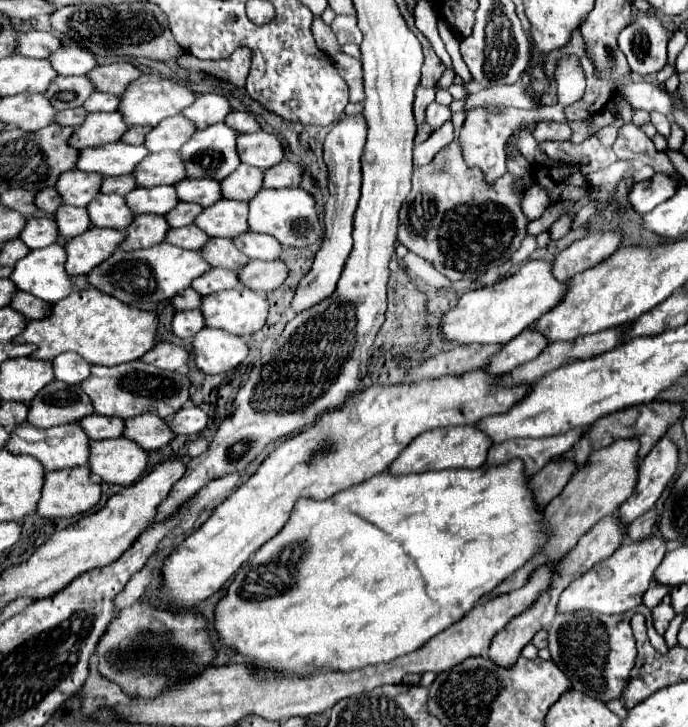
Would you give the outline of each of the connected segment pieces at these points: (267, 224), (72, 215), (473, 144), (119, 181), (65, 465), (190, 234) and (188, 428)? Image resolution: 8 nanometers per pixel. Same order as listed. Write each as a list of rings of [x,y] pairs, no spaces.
[[[287,187],[287,189],[261,189],[251,201],[249,201],[249,231],[253,233],[267,233],[275,237],[283,247],[307,247],[323,239],[323,225],[319,223],[317,209],[313,197],[299,189],[299,187]]]
[[[61,205],[55,211],[55,223],[57,223],[59,235],[65,239],[77,237],[91,227],[87,211],[81,207],[69,207],[69,205]]]
[[[541,105],[539,109],[501,109],[501,115],[487,115],[483,109],[473,109],[467,113],[462,129],[459,133],[459,145],[465,163],[469,167],[479,167],[483,171],[483,181],[487,185],[493,185],[497,179],[501,179],[507,169],[505,169],[505,141],[511,137],[513,129],[521,127],[523,123],[529,125],[531,121],[567,121],[563,115],[563,109],[559,105],[547,107]]]
[[[121,175],[121,177],[109,177],[103,179],[101,183],[101,193],[117,193],[117,195],[127,195],[135,185],[135,179],[131,175]]]
[[[65,425],[57,431],[49,433],[45,441],[27,441],[17,435],[5,443],[5,449],[15,455],[31,455],[35,457],[47,471],[71,469],[77,465],[87,465],[89,455],[89,439],[81,431],[81,427]]]
[[[193,225],[171,229],[171,231],[167,231],[167,237],[165,237],[167,243],[177,245],[181,249],[199,249],[199,247],[203,247],[207,243],[207,239],[209,237],[201,229],[197,229]]]
[[[185,405],[167,421],[167,425],[175,435],[193,435],[205,429],[207,413],[195,405]]]

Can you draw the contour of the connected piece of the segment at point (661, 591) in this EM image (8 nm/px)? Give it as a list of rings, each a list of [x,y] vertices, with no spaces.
[[[653,583],[649,589],[647,589],[647,593],[643,595],[643,603],[649,607],[649,609],[653,609],[663,597],[667,597],[669,595],[669,585],[667,587],[663,587],[663,585],[657,585],[657,583]]]

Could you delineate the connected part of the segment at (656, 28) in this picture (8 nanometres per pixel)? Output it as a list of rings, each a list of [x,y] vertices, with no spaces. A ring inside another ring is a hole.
[[[637,15],[619,35],[619,49],[637,75],[655,75],[667,63],[667,29],[653,15]]]

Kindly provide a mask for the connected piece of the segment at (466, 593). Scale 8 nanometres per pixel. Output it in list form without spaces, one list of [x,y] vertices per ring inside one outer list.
[[[513,459],[497,467],[479,467],[479,469],[445,469],[445,471],[425,471],[409,475],[393,475],[389,471],[377,473],[371,479],[365,479],[357,485],[351,485],[329,499],[311,499],[301,497],[289,523],[269,539],[249,561],[237,571],[233,583],[227,589],[227,595],[217,603],[215,609],[215,629],[221,643],[237,649],[241,655],[251,655],[253,663],[263,669],[283,669],[287,673],[307,675],[315,669],[323,671],[353,671],[365,665],[387,663],[395,657],[407,655],[417,647],[425,645],[431,637],[449,629],[463,619],[485,595],[489,595],[501,581],[521,569],[527,561],[539,555],[549,541],[549,525],[545,523],[543,511],[537,509],[533,491],[529,487],[531,477],[525,475],[525,463]]]

